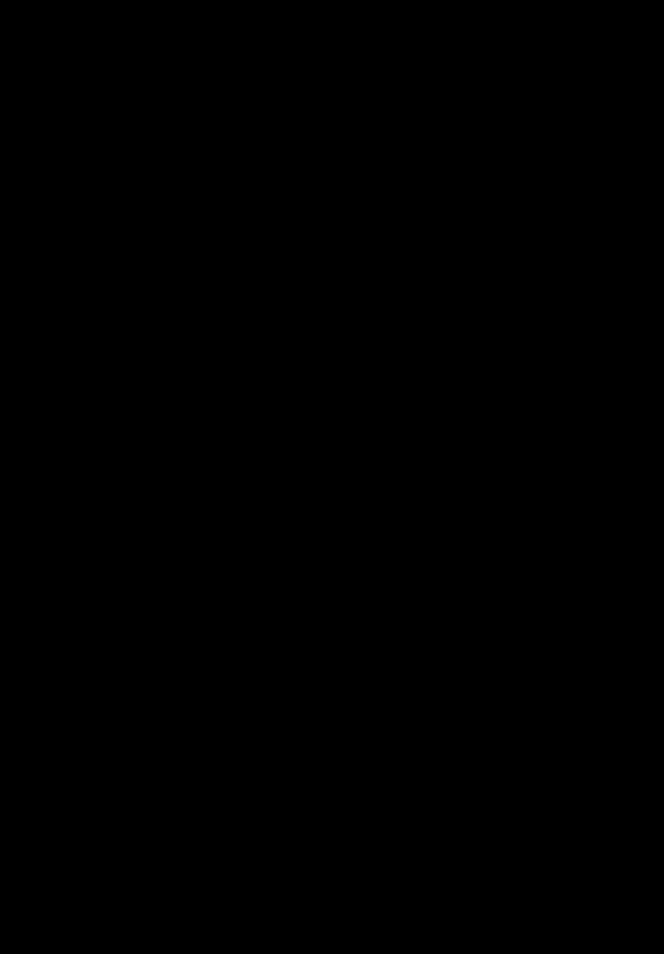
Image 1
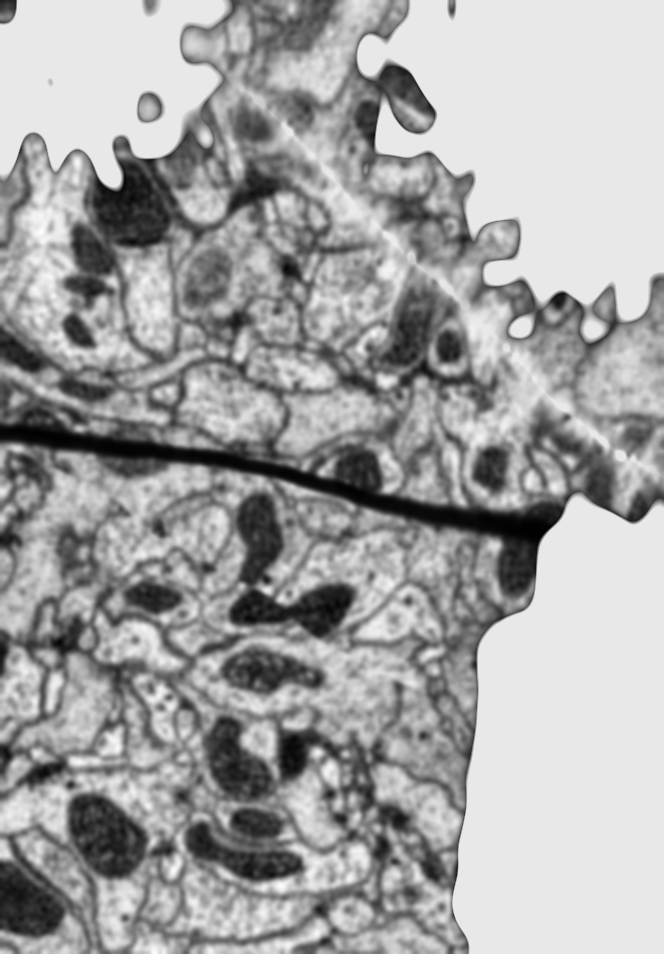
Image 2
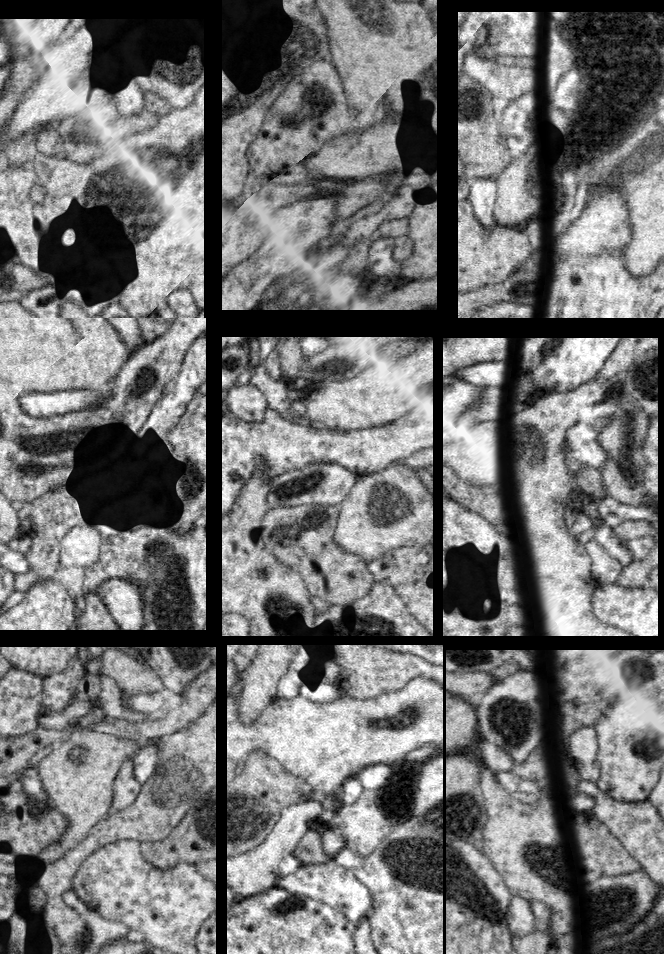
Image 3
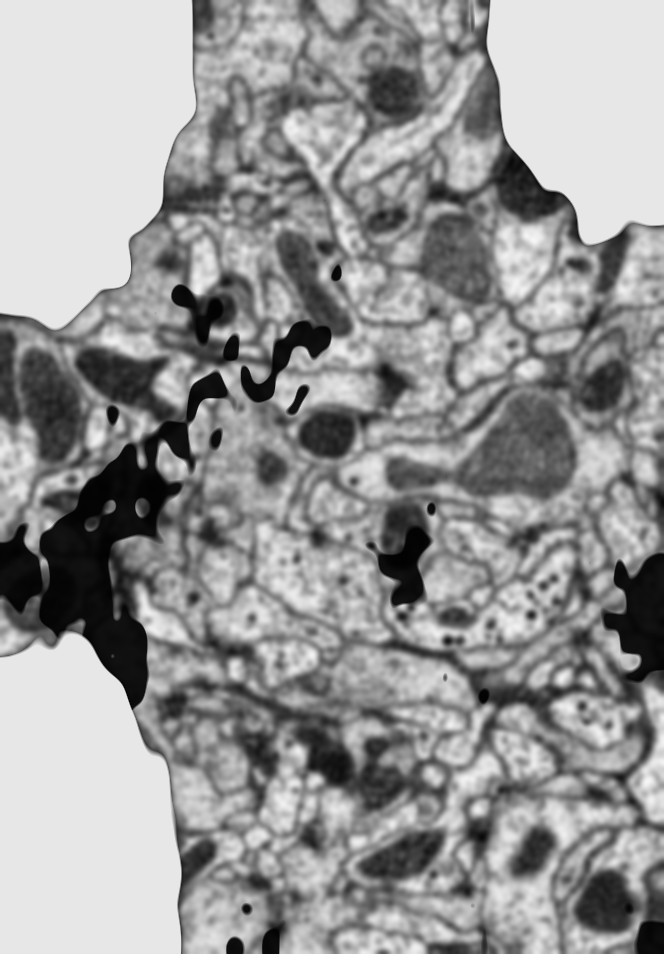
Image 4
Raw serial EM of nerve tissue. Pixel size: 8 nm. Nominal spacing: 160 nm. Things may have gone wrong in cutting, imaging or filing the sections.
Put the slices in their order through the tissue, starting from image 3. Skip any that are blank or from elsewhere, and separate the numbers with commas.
3, 2, 4

